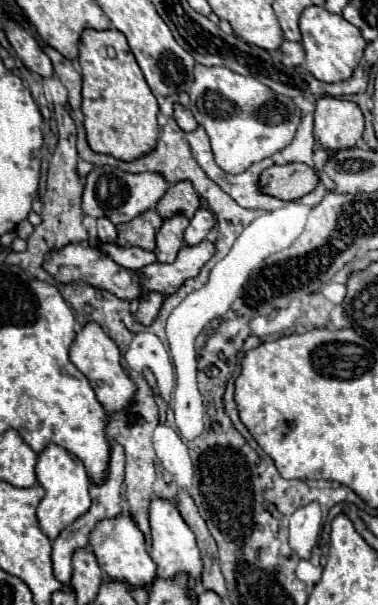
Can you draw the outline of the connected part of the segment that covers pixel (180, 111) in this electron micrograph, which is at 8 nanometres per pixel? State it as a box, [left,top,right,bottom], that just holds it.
[173,102,199,132]

